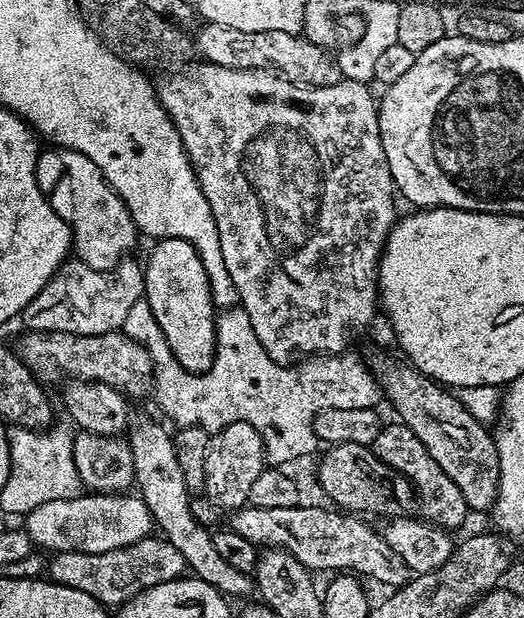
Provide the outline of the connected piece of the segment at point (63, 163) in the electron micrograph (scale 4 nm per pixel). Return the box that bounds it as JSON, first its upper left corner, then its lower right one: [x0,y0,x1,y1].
[36,150,138,272]

